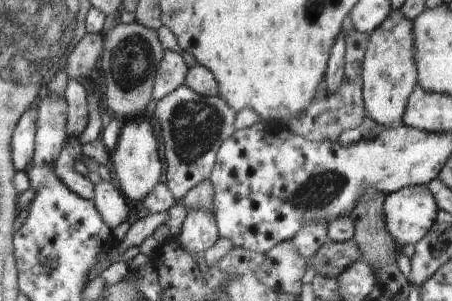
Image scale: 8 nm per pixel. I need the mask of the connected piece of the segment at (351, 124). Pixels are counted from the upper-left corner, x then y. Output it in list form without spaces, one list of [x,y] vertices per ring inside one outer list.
[[[354,28],[350,31],[341,31],[340,34],[345,39],[345,77],[341,87],[336,93],[328,94],[324,100],[315,100],[310,103],[310,107],[304,113],[300,113],[298,117],[284,123],[287,128],[290,128],[290,131],[310,141],[324,141],[324,139],[338,141],[338,137],[344,131],[358,128],[362,119],[365,119],[368,114],[365,110],[363,67],[365,54],[369,47],[369,34],[360,33]]]

